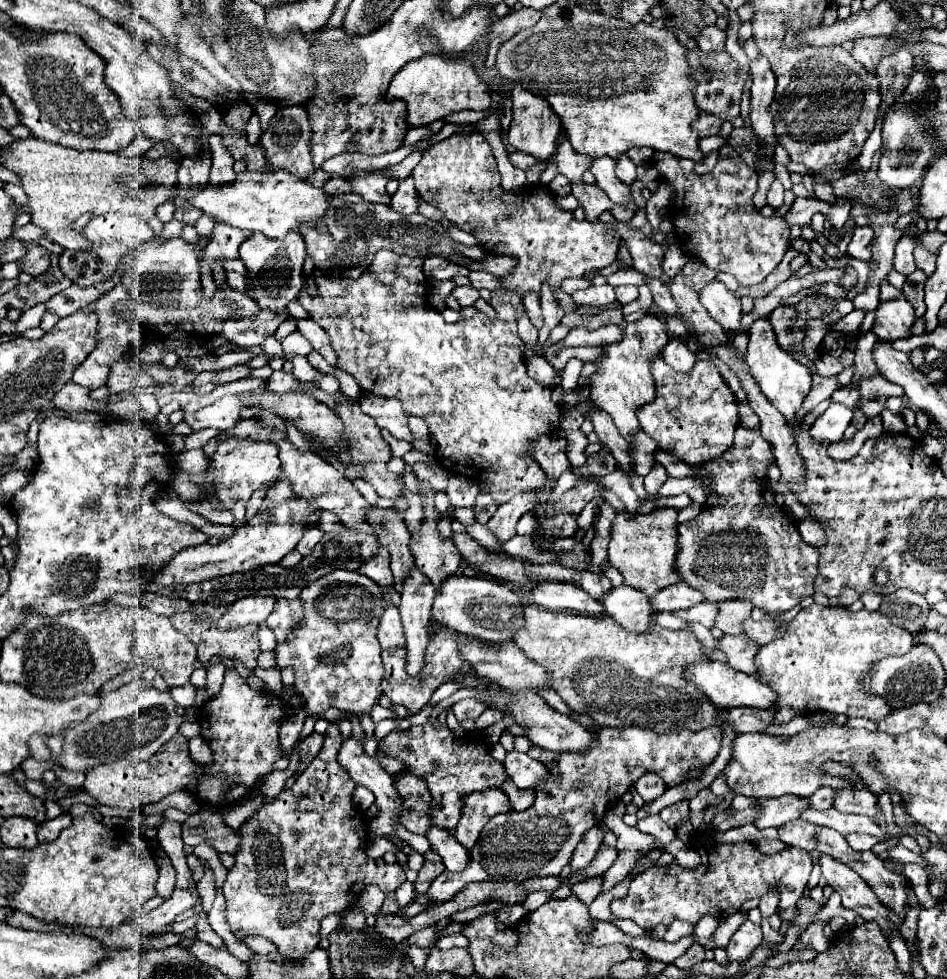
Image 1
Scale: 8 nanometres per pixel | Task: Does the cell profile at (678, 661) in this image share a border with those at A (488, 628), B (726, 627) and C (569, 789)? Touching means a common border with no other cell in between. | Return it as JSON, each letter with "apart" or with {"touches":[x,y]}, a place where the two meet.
{"A":{"touches":[522,624]},"B":"apart","C":{"touches":[660,732]}}

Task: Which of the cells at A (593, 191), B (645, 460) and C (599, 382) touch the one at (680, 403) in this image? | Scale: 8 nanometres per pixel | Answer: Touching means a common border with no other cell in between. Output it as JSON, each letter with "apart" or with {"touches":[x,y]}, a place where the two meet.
{"A":"apart","B":{"touches":[650,437]},"C":{"touches":[654,387]}}

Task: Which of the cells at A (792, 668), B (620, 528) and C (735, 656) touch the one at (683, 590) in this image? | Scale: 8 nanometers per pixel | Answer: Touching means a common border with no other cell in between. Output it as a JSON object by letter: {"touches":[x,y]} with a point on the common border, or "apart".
{"A":"apart","B":{"touches":[664,587]},"C":"apart"}

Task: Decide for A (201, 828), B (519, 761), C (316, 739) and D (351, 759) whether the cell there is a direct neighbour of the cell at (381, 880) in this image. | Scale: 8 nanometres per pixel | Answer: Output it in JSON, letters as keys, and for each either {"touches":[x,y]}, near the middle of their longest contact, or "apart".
{"A":{"touches":[240,842]},"B":"apart","C":{"touches":[319,751]},"D":{"touches":[342,764]}}

